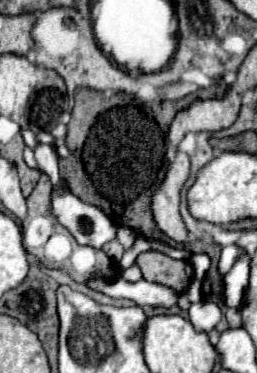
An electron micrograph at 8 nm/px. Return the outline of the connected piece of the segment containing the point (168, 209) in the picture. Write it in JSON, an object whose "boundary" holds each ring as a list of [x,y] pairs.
{"boundary":[[[178,152],[166,172],[166,180],[152,198],[154,220],[158,228],[174,242],[188,240],[188,230],[180,216],[180,190],[184,188],[188,176],[190,176],[190,158]]]}

